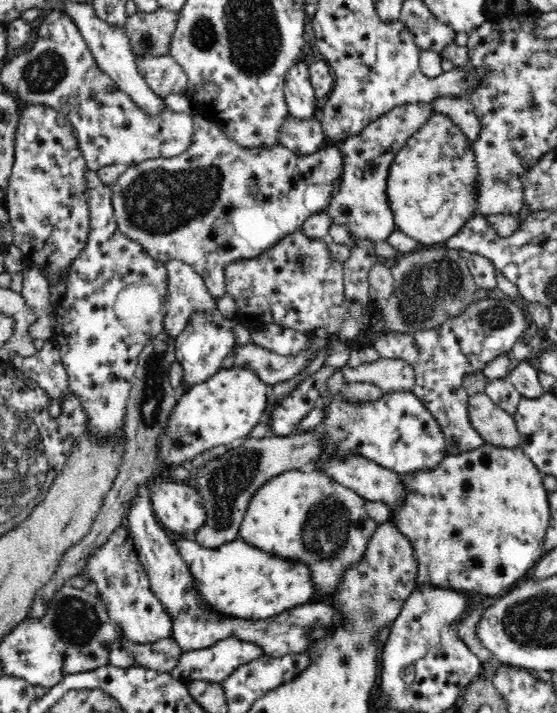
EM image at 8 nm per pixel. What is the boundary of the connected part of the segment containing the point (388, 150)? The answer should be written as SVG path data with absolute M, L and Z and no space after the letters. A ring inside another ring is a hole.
M424 101L394 107L368 123L357 135L346 138L340 144L343 162L340 192L336 194L336 198L331 198L327 206L334 223L350 224L358 237L370 239L371 242L385 242L395 226L386 191L390 164L406 141L422 128L433 111L431 103Z

